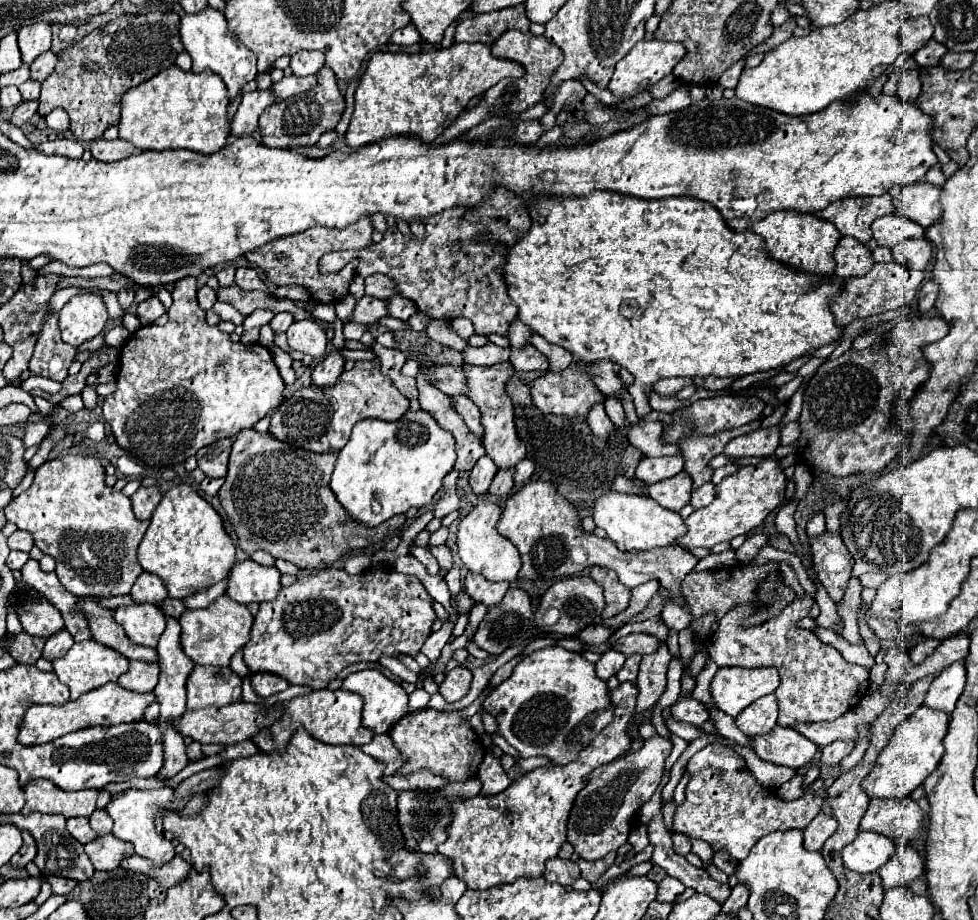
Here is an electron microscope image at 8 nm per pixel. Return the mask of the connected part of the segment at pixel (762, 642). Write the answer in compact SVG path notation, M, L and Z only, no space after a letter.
M772 572L766 576L758 588L756 598L752 602L734 606L718 624L718 632L710 640L708 654L718 666L742 666L742 668L758 668L758 666L774 666L780 672L780 686L776 688L776 698L780 706L778 724L784 728L794 728L802 722L830 722L844 716L850 708L868 694L870 680L868 670L858 664L850 664L842 658L842 654L824 644L812 630L798 628L798 622L806 618L816 604L816 598L810 594L796 596L778 616L766 620L764 624L744 626L744 620L756 614L762 606L774 604L780 596L780 586L784 584L782 572Z

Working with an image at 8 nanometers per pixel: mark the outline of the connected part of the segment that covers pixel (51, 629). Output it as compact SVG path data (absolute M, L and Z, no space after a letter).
M32 600L22 608L22 612L18 612L18 618L30 636L48 640L56 632L64 630L62 614L46 600Z

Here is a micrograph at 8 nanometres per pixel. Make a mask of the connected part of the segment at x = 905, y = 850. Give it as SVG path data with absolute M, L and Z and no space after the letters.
M898 844L898 852L892 856L890 864L884 864L878 870L882 878L882 888L908 886L912 880L924 874L924 860L918 856L912 844Z

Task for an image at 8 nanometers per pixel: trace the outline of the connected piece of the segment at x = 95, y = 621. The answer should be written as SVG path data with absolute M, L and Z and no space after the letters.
M82 596L78 598L76 606L88 620L88 628L96 642L122 652L130 660L146 660L146 662L158 660L152 648L142 648L128 640L128 636L122 632L122 628L114 620L114 610L100 606L98 596Z

